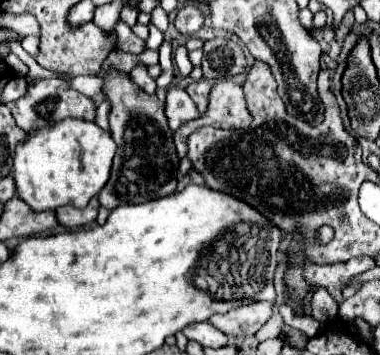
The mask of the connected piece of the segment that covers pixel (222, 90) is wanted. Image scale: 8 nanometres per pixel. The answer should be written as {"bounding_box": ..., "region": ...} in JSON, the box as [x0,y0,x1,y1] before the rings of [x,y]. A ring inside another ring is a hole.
{"bounding_box":[175,81,251,139],"region":[[[233,81],[215,83],[209,93],[207,113],[203,113],[195,121],[181,125],[181,129],[177,129],[175,135],[181,135],[185,139],[189,133],[193,133],[195,129],[199,129],[203,125],[211,125],[217,129],[245,129],[245,127],[249,127],[251,115],[249,115],[247,107],[243,105],[243,91],[239,87],[241,85],[233,83]]]}

